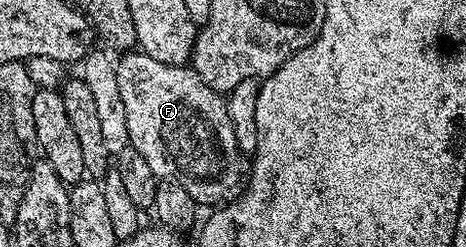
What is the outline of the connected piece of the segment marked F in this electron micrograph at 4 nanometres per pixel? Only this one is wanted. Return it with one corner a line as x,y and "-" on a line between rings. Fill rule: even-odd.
140,50
126,51
120,58
122,58
122,60
119,60
117,64
119,94
123,98
123,110
127,110
127,134
129,135
131,147
135,150
139,150
139,154
143,154
143,159
146,160
147,166
151,166
151,170
158,178
163,180
177,180
179,186
186,188
187,194
191,194
191,198
195,198
195,202
198,206
205,206
205,204
217,206
222,202
237,199
247,187
247,160
235,138
231,114
227,114
226,97
222,95
222,93
212,89
211,86
204,84
196,72
193,71
192,67
182,66
180,64
160,64
159,62
155,62
155,58
151,58

